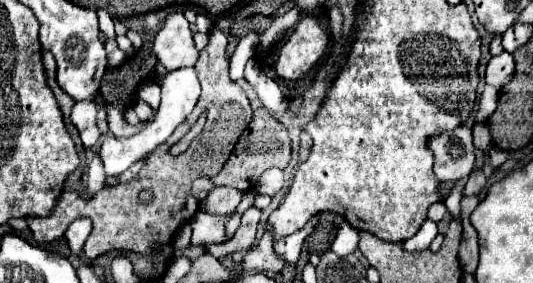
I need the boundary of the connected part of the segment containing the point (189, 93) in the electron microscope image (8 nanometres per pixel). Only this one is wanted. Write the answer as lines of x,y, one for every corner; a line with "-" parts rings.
180,68
180,70
168,72
162,80
162,102
160,102
154,122
130,138
118,138
110,132
104,136
104,146
100,148
100,158
104,160
104,172
108,176
118,176
124,170
128,170
134,162
142,160
150,150
154,150
156,146
166,142
170,138
170,134
176,130
176,126
182,124
186,120
186,116
194,110
198,96
200,96
200,82
196,78
194,68

